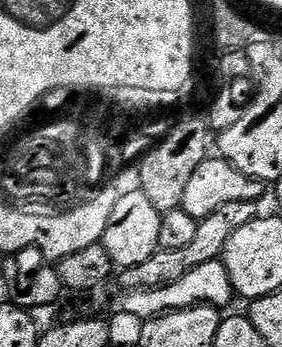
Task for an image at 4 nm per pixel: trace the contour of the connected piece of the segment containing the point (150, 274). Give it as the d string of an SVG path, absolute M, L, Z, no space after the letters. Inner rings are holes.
M232 201L230 205L217 209L217 213L199 220L199 228L191 244L184 245L181 249L155 251L153 257L149 257L149 261L141 261L141 265L122 268L118 272L117 283L119 279L120 288L140 291L161 285L171 285L173 281L185 277L185 273L191 272L192 269L198 269L200 265L205 265L214 259L222 259L225 245L229 245L229 237L233 237L233 233L237 233L237 229L241 229L241 225L257 218L260 214L259 209L261 209L259 203Z

